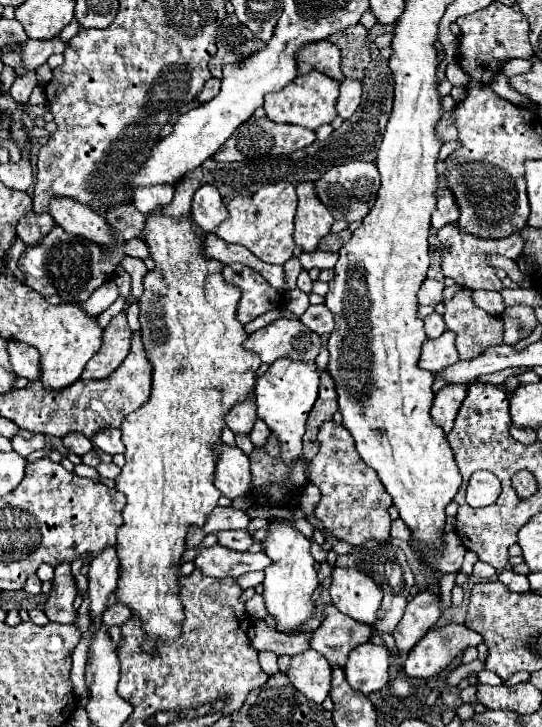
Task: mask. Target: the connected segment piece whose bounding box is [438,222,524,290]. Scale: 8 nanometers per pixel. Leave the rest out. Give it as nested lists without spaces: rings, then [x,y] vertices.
[[[450,222],[446,226],[442,226],[438,230],[438,240],[442,246],[442,268],[448,268],[448,276],[454,278],[454,282],[462,284],[464,288],[472,288],[472,290],[504,290],[502,280],[496,274],[496,268],[492,268],[488,264],[488,256],[508,256],[508,258],[520,258],[522,256],[522,248],[524,248],[524,238],[514,232],[512,236],[506,238],[480,238],[474,234],[468,234],[464,230],[460,230],[460,226],[456,222]]]

